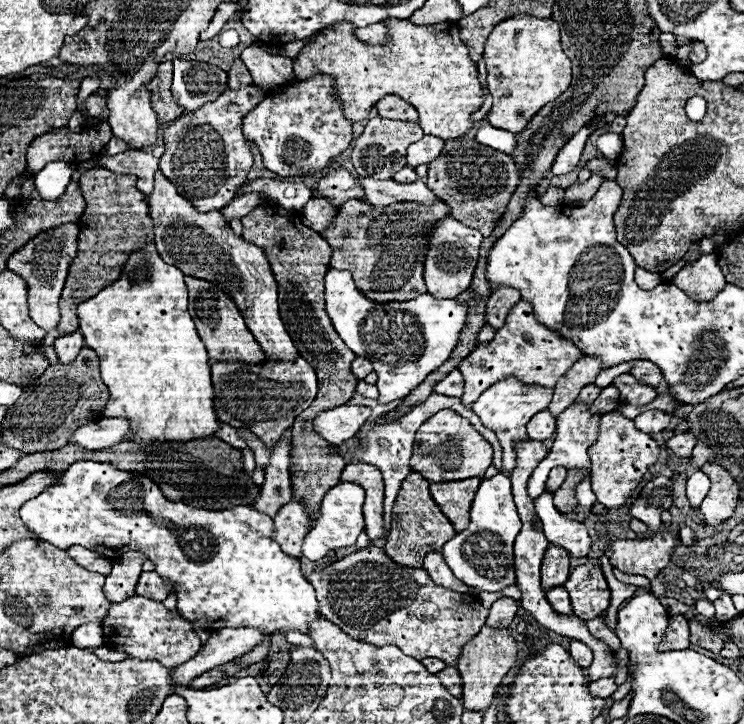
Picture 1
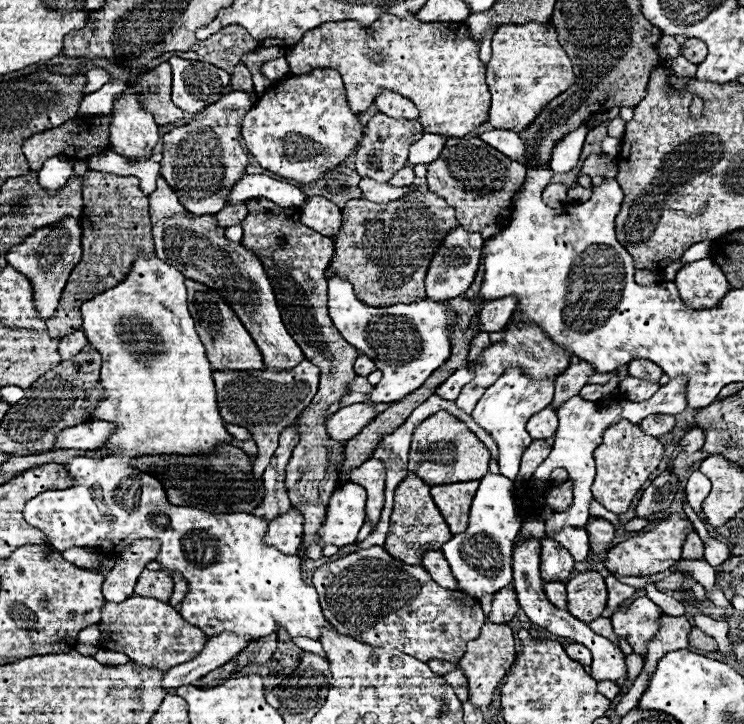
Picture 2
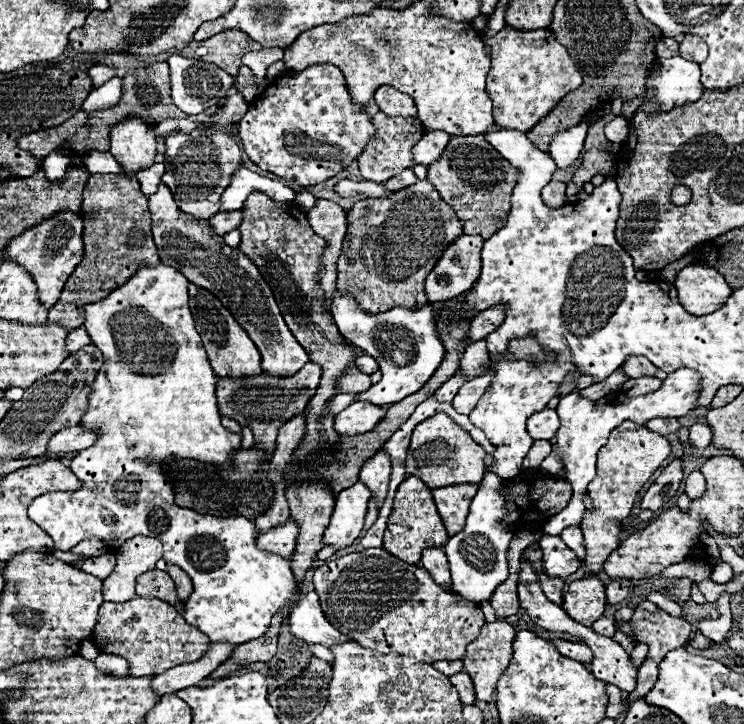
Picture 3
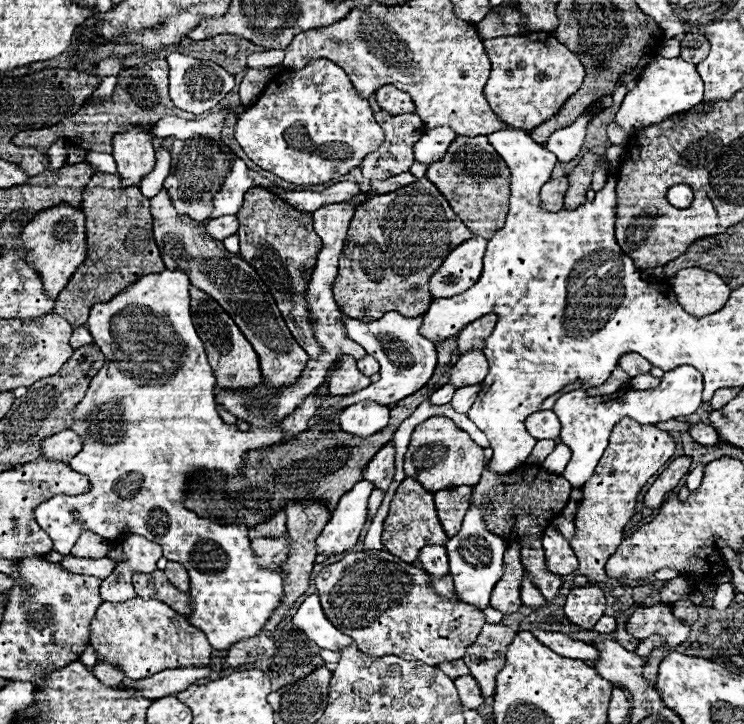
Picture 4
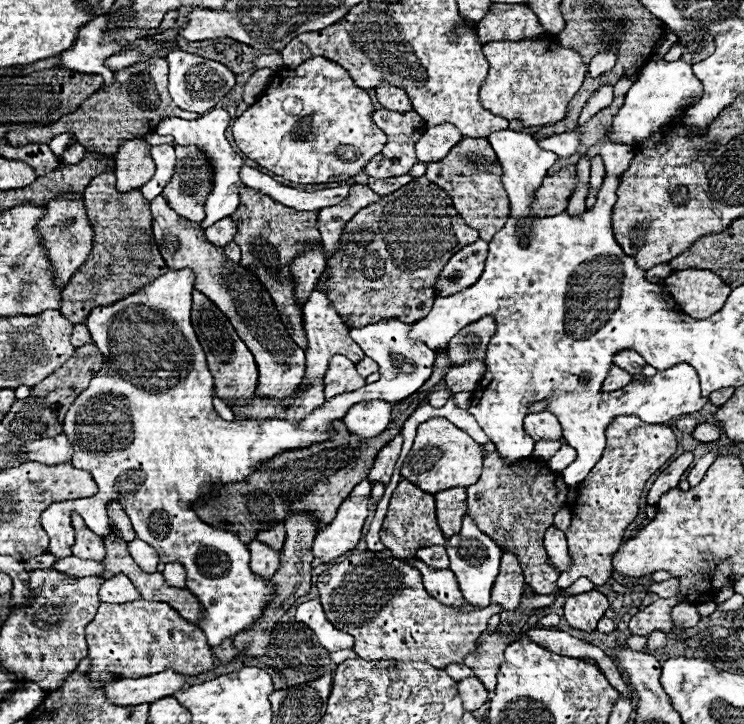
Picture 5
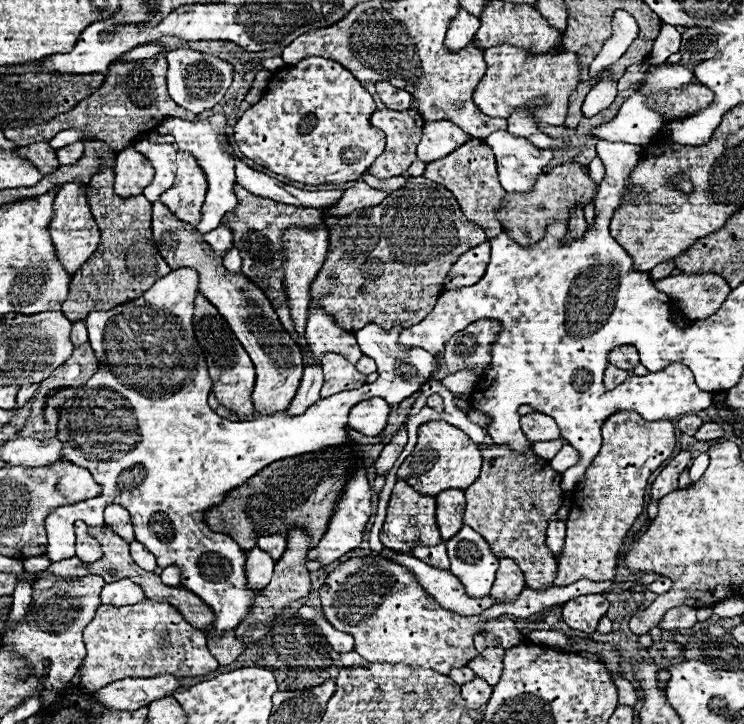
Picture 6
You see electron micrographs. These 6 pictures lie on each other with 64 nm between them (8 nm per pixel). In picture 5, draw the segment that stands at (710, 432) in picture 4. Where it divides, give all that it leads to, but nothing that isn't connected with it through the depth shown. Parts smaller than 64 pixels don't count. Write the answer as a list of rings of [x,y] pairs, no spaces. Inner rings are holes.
[[[702,422],[702,424],[696,426],[692,436],[700,442],[716,442],[720,438],[720,426],[710,424],[710,422]]]

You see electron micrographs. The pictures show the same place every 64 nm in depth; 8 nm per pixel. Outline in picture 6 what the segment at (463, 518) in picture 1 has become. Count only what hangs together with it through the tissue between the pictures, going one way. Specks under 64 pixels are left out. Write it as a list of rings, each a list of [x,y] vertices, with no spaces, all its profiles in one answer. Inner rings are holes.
[[[444,490],[436,496],[438,504],[438,528],[442,534],[442,540],[448,540],[456,536],[462,528],[462,516],[464,516],[464,492],[462,490]]]

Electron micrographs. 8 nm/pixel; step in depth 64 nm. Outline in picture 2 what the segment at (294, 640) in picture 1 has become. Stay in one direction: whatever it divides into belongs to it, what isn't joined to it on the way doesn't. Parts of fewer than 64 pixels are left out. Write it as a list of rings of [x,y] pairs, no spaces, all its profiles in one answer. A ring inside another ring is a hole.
[[[292,638],[292,642],[294,642],[296,646],[300,646],[302,650],[306,650],[306,652],[312,652],[312,654],[318,654],[318,656],[326,658],[326,652],[324,652],[324,648],[322,648],[322,644],[320,644],[318,640],[308,640],[308,638]]]

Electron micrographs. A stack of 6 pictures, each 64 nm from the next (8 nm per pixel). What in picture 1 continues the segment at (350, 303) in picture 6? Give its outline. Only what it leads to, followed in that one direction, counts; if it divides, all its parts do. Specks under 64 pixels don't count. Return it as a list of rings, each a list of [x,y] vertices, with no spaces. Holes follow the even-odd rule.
[[[348,200],[340,208],[336,224],[322,234],[332,246],[330,268],[348,270],[358,290],[372,302],[408,302],[418,298],[426,294],[422,274],[432,226],[450,214],[450,206],[442,200],[430,206],[418,202],[372,206],[368,202]]]

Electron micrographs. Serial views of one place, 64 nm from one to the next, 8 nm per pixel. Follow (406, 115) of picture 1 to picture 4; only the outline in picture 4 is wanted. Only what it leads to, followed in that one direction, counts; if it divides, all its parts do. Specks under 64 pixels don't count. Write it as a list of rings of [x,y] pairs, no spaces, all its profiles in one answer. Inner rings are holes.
[[[392,84],[380,86],[380,88],[376,90],[376,100],[378,100],[380,108],[382,108],[382,110],[388,110],[390,114],[414,112],[414,102],[412,102],[412,98],[410,98],[406,92],[402,92],[402,90],[398,90],[396,86],[392,86]]]

